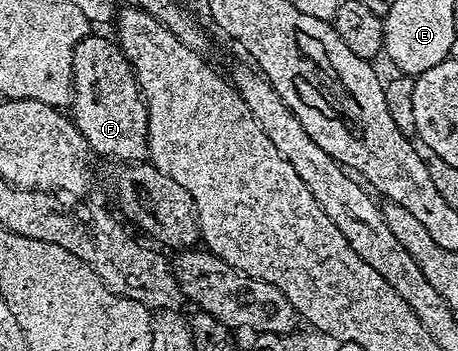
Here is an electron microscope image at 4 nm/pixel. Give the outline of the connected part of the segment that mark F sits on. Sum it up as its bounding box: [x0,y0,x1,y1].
[70,34,150,162]

